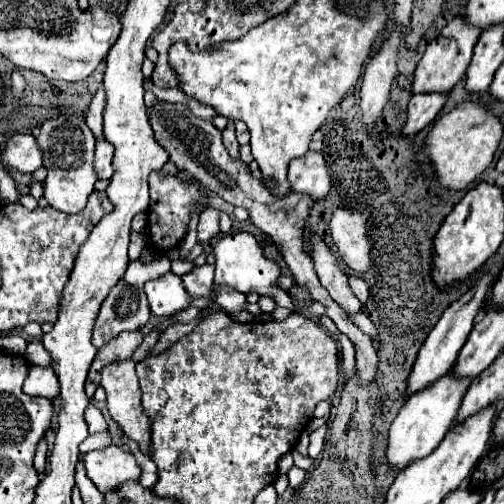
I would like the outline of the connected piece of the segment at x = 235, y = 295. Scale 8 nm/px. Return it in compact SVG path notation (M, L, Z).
M216 292L216 302L222 304L222 308L228 314L238 314L242 310L246 310L246 296L240 292Z

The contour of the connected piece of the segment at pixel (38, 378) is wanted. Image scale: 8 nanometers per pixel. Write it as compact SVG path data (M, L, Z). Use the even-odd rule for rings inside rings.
M32 366L30 374L24 382L24 392L30 396L44 396L54 400L60 394L60 382L52 368Z

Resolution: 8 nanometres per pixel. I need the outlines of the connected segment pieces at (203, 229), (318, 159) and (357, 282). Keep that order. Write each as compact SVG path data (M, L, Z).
M216 208L202 210L200 224L198 224L198 242L208 242L220 234L218 220L220 220L220 210L216 210Z
M306 152L302 158L290 162L288 168L292 192L310 196L314 202L330 192L328 168L320 152Z
M348 276L348 284L350 284L352 292L356 294L356 298L364 304L368 300L368 284L366 284L366 280L360 278L360 276Z

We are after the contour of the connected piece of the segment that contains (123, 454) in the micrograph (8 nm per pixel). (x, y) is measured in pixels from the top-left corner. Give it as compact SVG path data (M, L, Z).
M114 444L100 450L92 450L84 454L82 460L86 464L88 478L98 486L102 494L110 488L118 488L126 480L140 478L140 468L134 456Z

